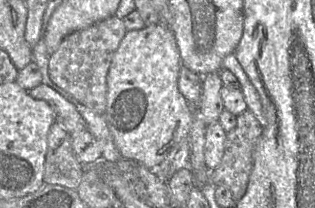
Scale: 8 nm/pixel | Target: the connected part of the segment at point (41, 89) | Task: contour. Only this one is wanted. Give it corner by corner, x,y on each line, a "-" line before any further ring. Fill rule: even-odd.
41,83
29,90
33,98
45,100
52,107
56,121
68,132
77,133
87,129
86,122
77,107
52,87

